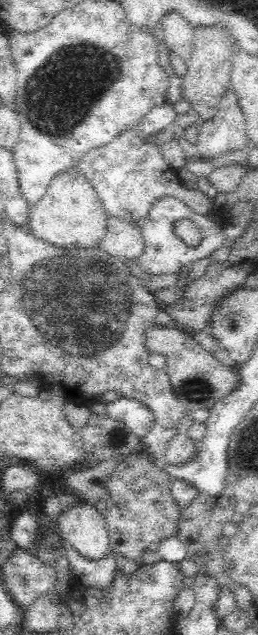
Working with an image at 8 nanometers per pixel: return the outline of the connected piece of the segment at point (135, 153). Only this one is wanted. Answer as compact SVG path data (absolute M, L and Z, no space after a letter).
M171 103L153 107L137 127L121 132L109 145L91 150L78 164L81 174L93 183L107 217L124 219L140 227L153 203L164 197L180 199L198 214L207 214L213 210L212 200L200 191L182 185L178 171L168 167L163 160L160 146L149 142L151 135L161 133L173 123L175 117L177 113Z

